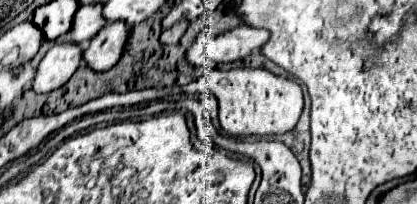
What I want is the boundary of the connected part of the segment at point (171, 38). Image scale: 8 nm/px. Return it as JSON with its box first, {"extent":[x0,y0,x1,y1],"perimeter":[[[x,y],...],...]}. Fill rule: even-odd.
{"extent":[161,20,189,44],"perimeter":[[[179,20],[169,30],[163,30],[161,32],[161,44],[179,44],[179,38],[185,34],[187,26],[189,26],[189,20]]]}

